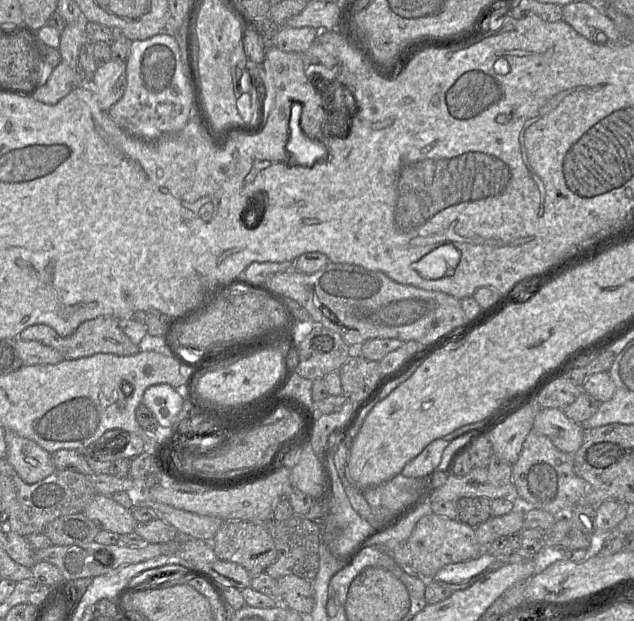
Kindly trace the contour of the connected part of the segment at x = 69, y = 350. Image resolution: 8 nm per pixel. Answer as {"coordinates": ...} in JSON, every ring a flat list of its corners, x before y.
{"coordinates":[[100,316,83,322,78,328,66,337,61,337,47,324,34,324,25,328,18,335,24,341,38,341,57,350,64,359,74,360,89,357,99,353,132,356,140,352,139,345,134,344,119,328,118,320,110,316]]}

